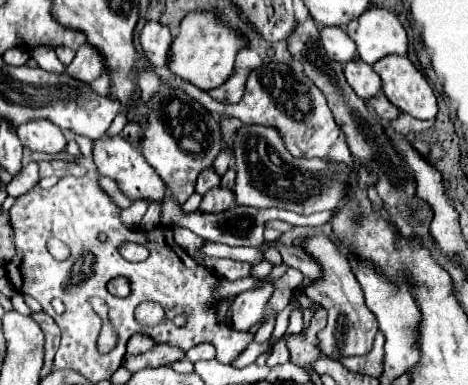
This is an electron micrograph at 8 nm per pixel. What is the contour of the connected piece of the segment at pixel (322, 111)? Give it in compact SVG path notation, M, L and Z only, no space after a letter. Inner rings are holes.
M266 63L258 69L254 69L248 77L246 93L244 93L242 101L236 105L220 103L220 101L212 99L206 91L200 91L198 87L192 87L188 81L180 81L178 77L160 75L160 81L188 93L206 111L210 111L212 117L218 117L218 119L236 117L246 125L256 123L256 125L276 127L286 143L286 149L294 157L322 157L322 159L342 161L342 163L352 165L352 155L350 155L350 149L346 145L344 133L336 125L336 121L326 105L324 95L316 89L316 85L304 73L294 73L284 63Z

